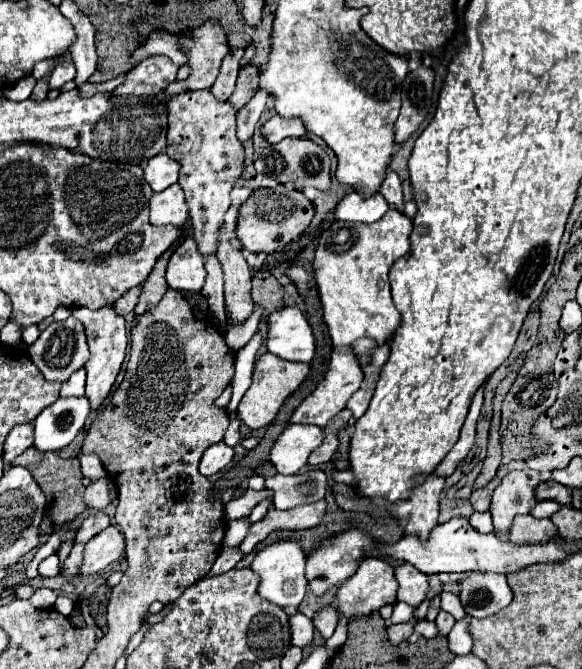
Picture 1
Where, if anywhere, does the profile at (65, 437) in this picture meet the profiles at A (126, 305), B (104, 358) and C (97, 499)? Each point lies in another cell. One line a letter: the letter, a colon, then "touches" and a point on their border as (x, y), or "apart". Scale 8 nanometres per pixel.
A: apart
B: touches (88, 402)
C: apart

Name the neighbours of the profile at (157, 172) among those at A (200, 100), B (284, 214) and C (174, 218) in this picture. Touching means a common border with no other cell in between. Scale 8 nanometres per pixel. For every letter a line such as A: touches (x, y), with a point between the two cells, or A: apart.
A: touches (176, 161)
B: apart
C: touches (165, 189)

